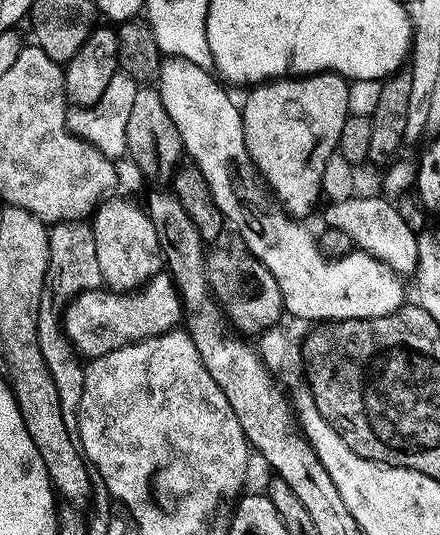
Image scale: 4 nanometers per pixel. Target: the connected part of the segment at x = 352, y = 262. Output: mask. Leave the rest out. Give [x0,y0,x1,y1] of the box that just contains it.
[156,56,408,323]

